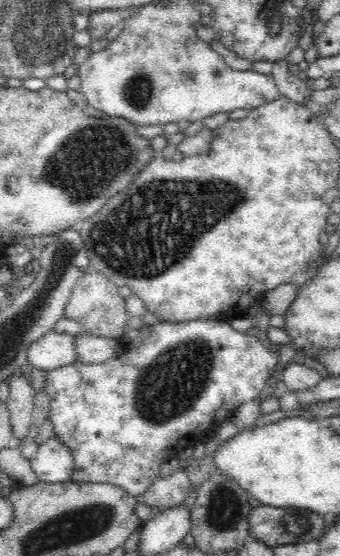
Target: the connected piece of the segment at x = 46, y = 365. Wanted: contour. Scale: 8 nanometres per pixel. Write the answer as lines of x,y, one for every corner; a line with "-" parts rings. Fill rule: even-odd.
48,331
27,347
27,363
33,368
48,372
73,363
73,336

